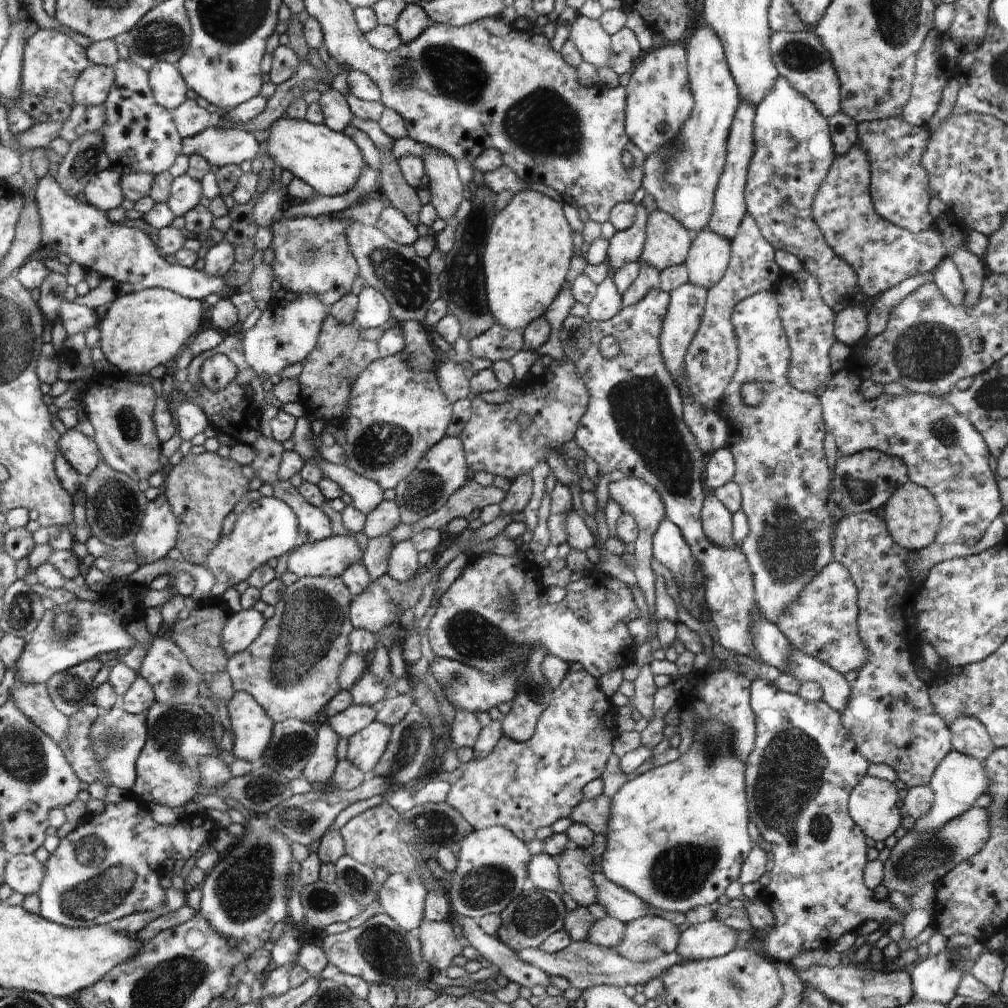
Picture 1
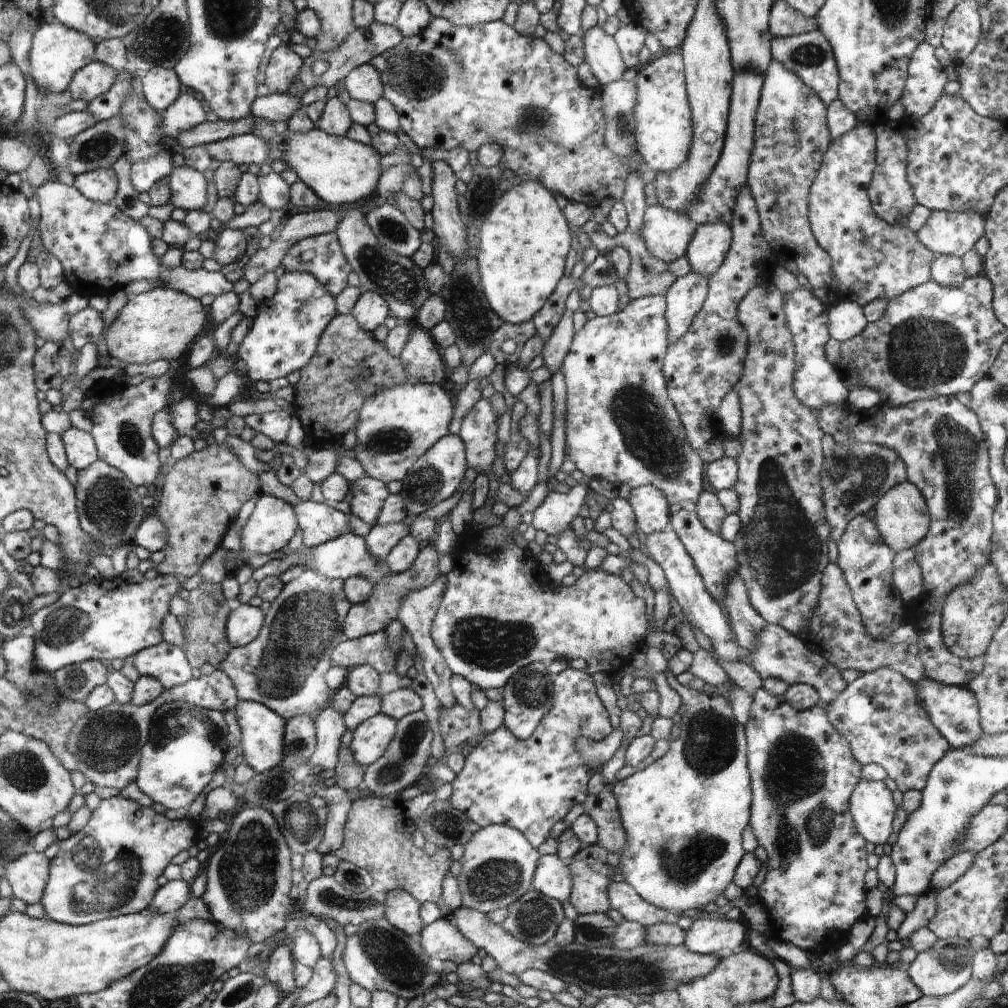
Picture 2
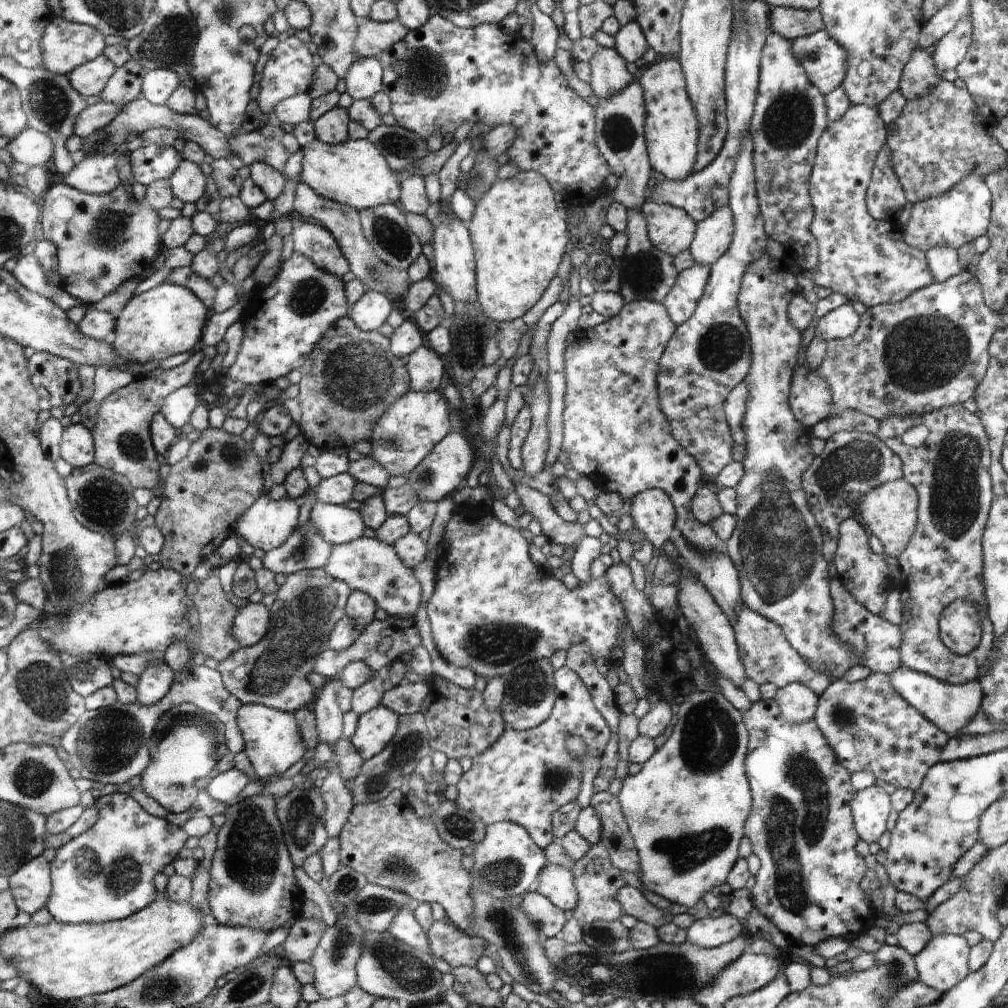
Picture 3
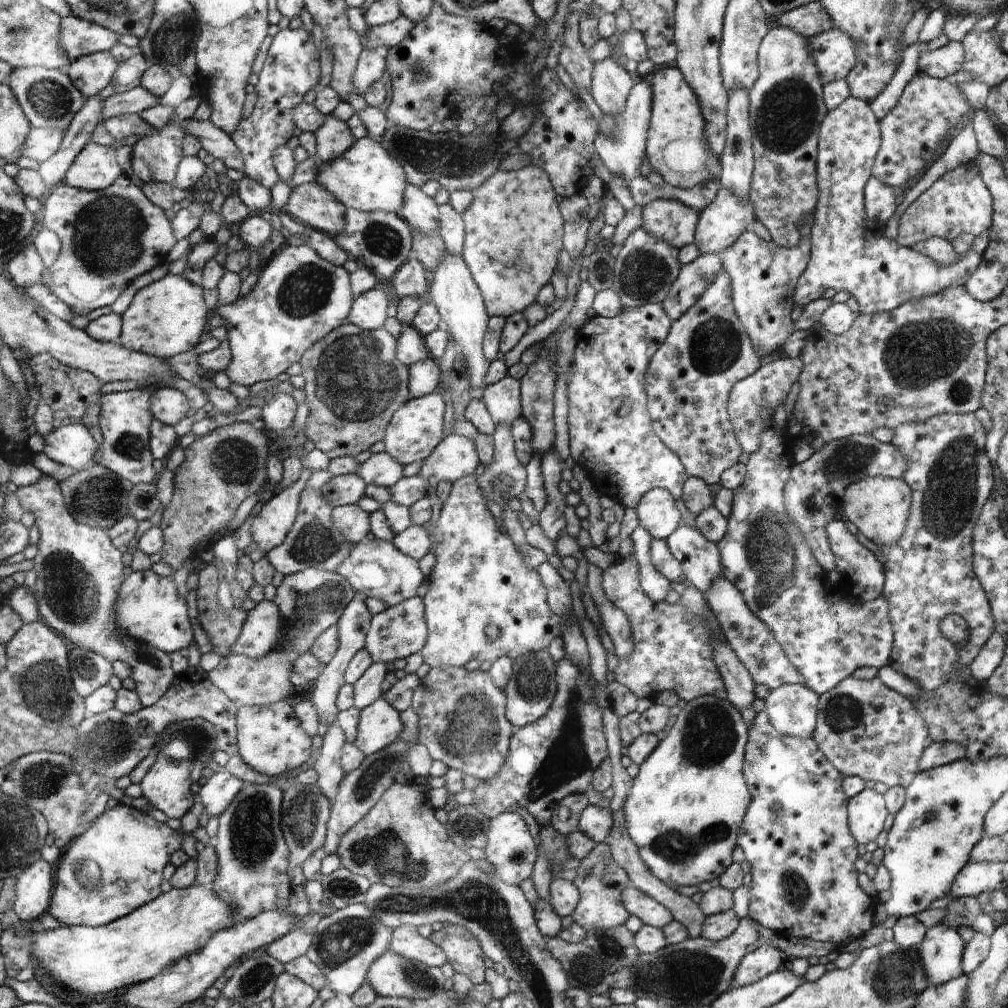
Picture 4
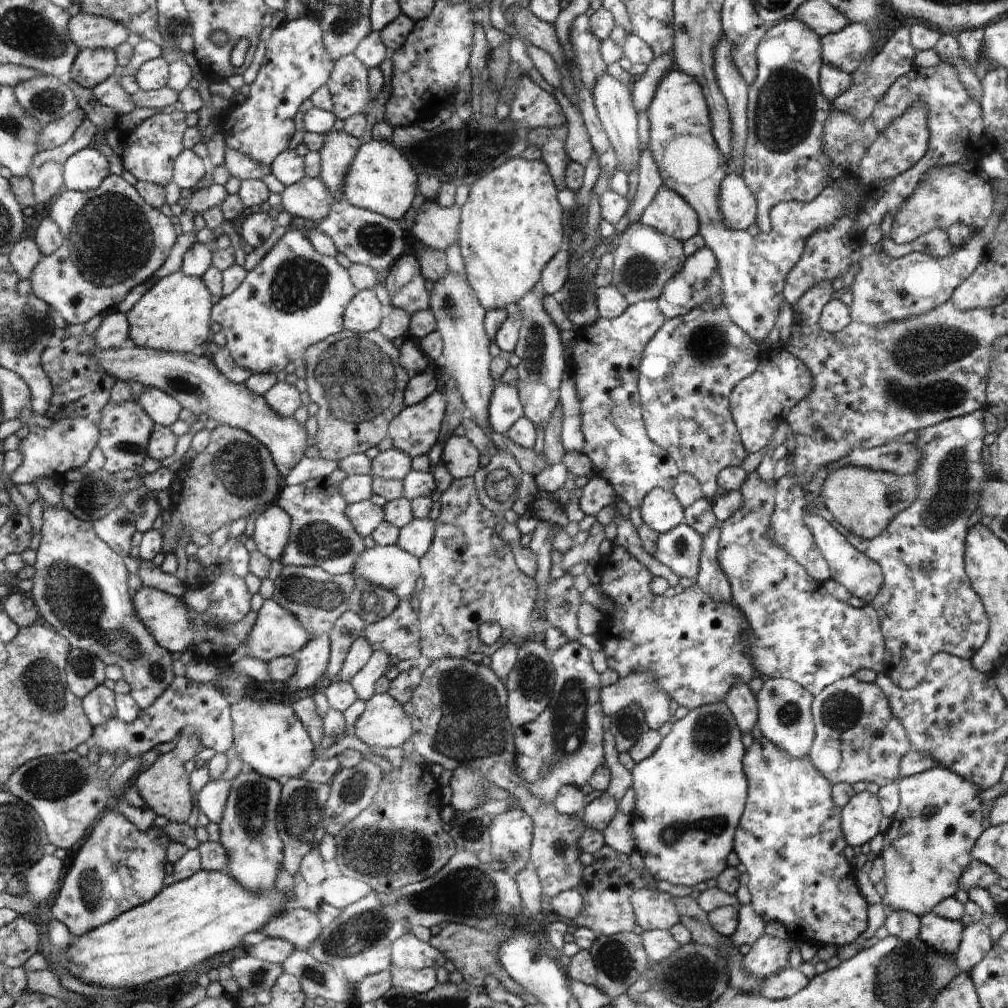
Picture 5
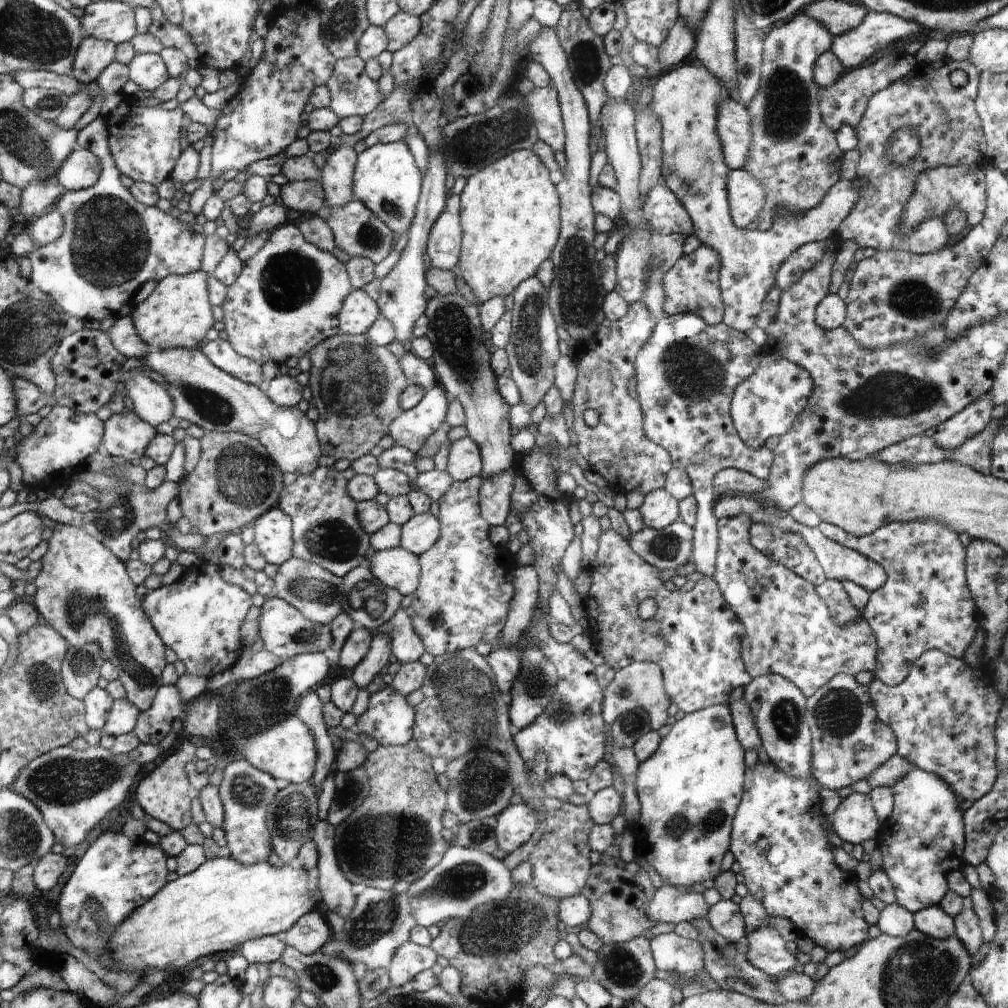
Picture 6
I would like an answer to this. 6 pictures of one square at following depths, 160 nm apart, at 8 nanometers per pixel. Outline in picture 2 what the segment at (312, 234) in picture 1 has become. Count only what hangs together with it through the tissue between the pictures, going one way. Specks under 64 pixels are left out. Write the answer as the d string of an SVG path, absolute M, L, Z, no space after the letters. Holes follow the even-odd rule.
M334 233L307 237L294 244L281 265L287 272L310 272L334 297L344 291L350 261Z

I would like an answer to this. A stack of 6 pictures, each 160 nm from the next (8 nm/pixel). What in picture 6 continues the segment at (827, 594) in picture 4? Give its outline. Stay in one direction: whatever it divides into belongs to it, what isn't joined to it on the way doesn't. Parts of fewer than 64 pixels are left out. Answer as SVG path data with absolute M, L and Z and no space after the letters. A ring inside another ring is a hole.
M739 514L719 520L719 556L714 578L723 596L728 596L728 604L740 616L743 624L748 624L748 640L744 640L743 658L748 660L747 671L757 677L771 674L783 676L793 682L806 698L830 683L836 675L854 677L862 671L872 673L878 664L878 644L867 620L858 617L846 624L839 623L810 581L772 560L752 544L752 525L753 520L748 515Z

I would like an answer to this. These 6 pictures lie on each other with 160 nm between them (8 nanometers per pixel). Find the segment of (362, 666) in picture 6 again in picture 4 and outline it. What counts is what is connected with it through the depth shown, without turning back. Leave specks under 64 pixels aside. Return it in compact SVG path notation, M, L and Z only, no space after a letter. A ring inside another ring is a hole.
M373 662L364 670L364 674L353 685L355 694L353 707L358 711L363 710L383 696L384 676L387 676L390 669L389 664Z

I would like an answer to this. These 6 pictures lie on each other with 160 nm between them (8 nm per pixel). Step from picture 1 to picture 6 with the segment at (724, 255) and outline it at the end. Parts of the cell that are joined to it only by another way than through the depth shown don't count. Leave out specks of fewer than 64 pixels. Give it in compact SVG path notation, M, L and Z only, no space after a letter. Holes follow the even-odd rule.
M746 167L731 169L727 179L732 220L741 229L746 228L763 208L766 193L757 178Z

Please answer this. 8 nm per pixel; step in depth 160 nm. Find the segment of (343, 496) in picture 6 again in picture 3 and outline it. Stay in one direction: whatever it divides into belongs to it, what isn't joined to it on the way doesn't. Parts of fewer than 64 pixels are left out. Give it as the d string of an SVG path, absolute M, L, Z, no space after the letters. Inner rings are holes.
M308 520L279 548L266 552L262 562L274 575L290 575L302 570L326 569L335 545L324 538L318 526Z

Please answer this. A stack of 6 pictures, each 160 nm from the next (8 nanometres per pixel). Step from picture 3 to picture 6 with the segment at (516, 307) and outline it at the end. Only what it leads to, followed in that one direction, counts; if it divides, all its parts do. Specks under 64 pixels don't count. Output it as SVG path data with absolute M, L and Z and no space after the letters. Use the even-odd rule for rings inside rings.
M520 149L495 160L476 174L469 176L461 200L461 251L454 274L470 285L478 303L495 296L513 294L520 284L532 278L544 260L551 258L562 230L562 205L559 194L550 182L548 168L529 149Z

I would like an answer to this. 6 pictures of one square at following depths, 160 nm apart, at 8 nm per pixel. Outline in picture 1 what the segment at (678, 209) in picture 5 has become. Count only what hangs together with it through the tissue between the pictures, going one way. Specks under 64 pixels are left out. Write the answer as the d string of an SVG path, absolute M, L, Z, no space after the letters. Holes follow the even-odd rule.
M659 209L647 219L646 246L642 264L650 264L659 272L673 265L684 264L690 247L688 230L678 220Z

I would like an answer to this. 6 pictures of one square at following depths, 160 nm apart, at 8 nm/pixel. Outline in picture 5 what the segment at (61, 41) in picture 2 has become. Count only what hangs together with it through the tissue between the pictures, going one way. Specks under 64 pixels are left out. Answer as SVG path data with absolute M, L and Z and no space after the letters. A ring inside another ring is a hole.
M83 12L71 18L69 29L72 40L81 51L97 48L114 50L128 38L128 27L124 23Z

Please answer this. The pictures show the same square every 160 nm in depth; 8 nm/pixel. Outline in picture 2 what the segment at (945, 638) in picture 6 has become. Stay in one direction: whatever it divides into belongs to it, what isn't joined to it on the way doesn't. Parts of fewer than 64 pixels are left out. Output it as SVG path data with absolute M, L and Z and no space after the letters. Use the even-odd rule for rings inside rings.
M954 396L950 398L932 398L916 400L906 406L888 406L880 404L868 410L851 408L851 406L827 406L819 412L820 428L832 436L836 445L850 442L873 443L894 450L903 458L907 468L907 481L914 484L927 500L931 525L927 536L920 540L912 550L916 552L916 562L922 574L922 593L912 603L908 620L918 634L918 656L927 679L946 685L966 687L980 676L984 670L984 655L977 658L959 658L943 644L942 610L944 598L960 584L966 584L986 567L990 558L990 536L992 536L992 514L998 507L999 496L996 496L994 478L988 472L987 440L980 430L979 418Z

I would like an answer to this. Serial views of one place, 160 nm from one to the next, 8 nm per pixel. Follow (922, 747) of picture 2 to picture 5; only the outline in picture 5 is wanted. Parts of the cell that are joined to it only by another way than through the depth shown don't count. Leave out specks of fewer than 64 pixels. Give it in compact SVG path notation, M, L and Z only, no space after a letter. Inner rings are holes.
M855 675L843 677L813 697L811 714L815 724L815 737L809 750L811 761L829 781L834 783L875 782L883 787L898 781L901 761L911 751L912 744L904 724L895 716L888 696L876 683L858 680Z

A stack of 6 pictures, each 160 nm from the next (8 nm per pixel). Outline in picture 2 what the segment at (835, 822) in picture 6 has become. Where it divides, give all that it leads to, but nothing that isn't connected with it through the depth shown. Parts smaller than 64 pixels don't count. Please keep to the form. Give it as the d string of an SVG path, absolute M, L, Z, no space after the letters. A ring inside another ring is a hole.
M861 780L851 796L851 816L868 842L884 845L892 834L896 804L883 781Z

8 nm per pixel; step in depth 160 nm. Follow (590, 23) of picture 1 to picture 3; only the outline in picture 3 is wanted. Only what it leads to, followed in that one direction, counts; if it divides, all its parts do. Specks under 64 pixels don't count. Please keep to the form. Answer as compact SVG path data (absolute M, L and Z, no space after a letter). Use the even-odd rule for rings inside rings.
M598 48L590 60L590 86L597 98L604 100L614 92L620 92L634 82L632 74L626 70L624 58L614 48Z

